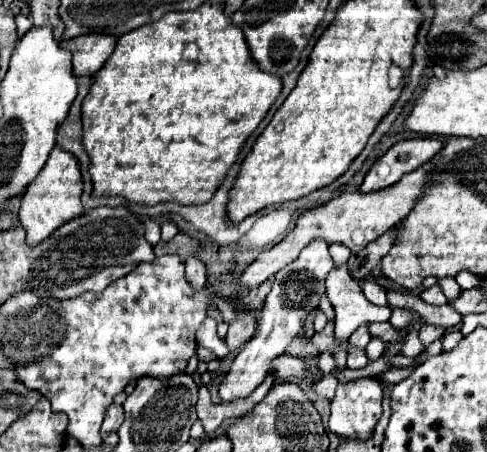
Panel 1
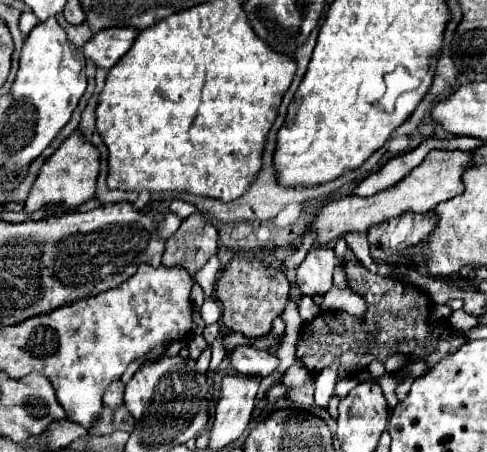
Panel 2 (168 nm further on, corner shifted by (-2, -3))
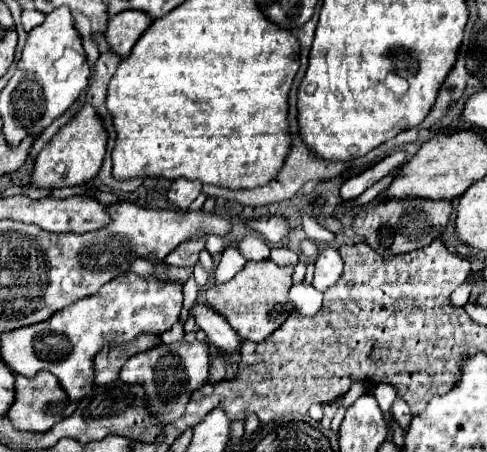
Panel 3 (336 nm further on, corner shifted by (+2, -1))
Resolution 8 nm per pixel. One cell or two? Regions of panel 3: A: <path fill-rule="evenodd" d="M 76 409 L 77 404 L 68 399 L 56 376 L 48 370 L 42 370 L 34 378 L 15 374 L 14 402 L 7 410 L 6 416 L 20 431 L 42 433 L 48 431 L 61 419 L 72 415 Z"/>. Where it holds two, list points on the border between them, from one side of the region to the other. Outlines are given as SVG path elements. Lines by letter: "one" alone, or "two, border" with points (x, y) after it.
A: one

